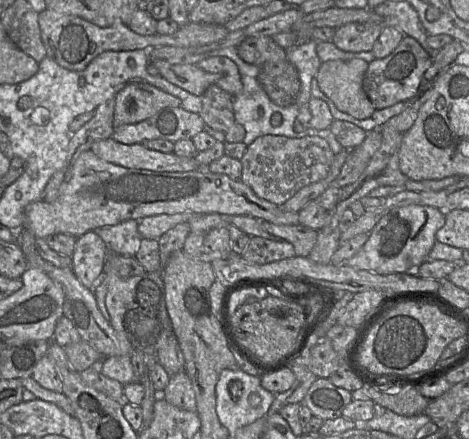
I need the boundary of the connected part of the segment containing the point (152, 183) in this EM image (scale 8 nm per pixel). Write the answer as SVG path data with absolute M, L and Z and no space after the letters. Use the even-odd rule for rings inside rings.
M87 150L87 151L82 152L79 155L77 160L73 164L73 166L70 168L69 176L60 185L59 194L55 201L48 203L48 202L45 202L44 200L40 200L40 201L30 203L26 207L25 209L25 227L28 228L35 235L36 238L46 238L49 235L58 234L58 233L66 233L66 234L70 234L75 237L80 237L83 234L89 231L94 231L97 228L117 225L129 219L135 219L137 221L140 221L141 219L148 217L148 216L152 216L152 215L177 214L177 213L183 213L183 212L193 212L195 214L218 213L218 214L225 214L225 215L230 215L230 216L234 216L234 215L251 216L251 217L257 218L258 220L268 221L273 224L278 224L278 225L298 225L300 224L298 212L286 212L284 210L281 210L281 208L278 205L258 197L254 193L254 191L248 185L243 183L241 180L233 180L225 174L212 173L211 171L208 170L207 167L199 168L193 171L186 171L186 172L157 172L157 171L146 170L146 169L126 168L126 167L122 167L122 166L107 162L105 160L102 160L91 150Z

